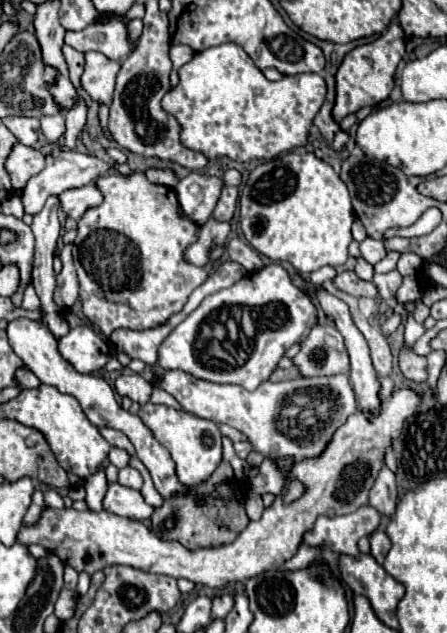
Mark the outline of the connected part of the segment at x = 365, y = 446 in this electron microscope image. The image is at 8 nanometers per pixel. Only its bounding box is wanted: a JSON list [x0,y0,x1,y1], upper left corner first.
[18,388,420,588]

